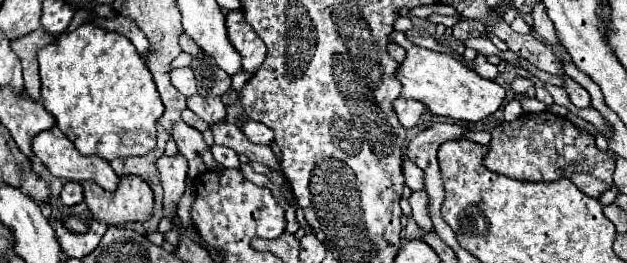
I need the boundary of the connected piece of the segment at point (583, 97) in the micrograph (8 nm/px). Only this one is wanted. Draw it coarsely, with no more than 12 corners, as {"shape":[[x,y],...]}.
{"shape":[[569,75],[563,89],[575,107],[591,107],[589,93]]}

